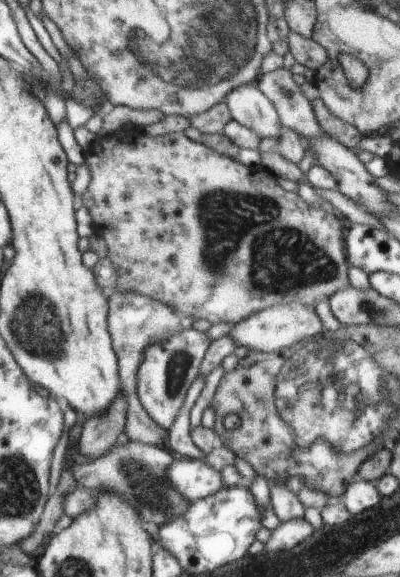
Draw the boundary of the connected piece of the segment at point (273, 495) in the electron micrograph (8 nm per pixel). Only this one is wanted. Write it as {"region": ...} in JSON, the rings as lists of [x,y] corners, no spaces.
{"region":[[[281,478],[272,479],[268,494],[270,506],[281,523],[303,518],[304,514],[304,507],[298,502],[296,494],[286,488],[284,481]]]}

